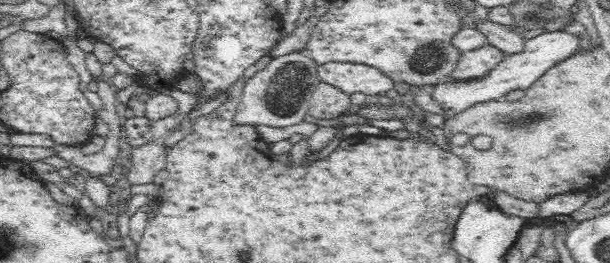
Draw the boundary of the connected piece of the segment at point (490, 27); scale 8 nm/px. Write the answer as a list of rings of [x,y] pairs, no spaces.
[[[488,19],[479,21],[474,26],[487,37],[488,44],[502,50],[504,54],[518,53],[523,49],[524,34],[519,31]]]

